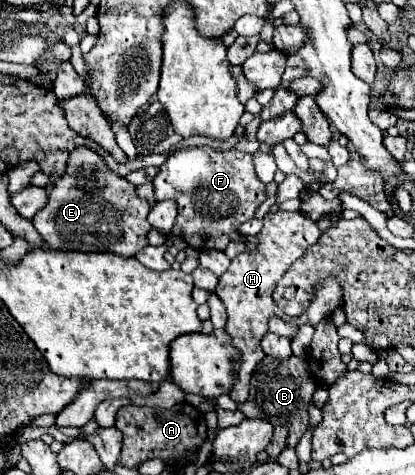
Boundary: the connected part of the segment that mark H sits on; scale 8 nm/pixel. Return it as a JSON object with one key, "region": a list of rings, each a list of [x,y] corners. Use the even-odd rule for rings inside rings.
{"region":[[[278,210],[274,214],[266,214],[262,222],[264,222],[262,232],[256,236],[256,240],[258,240],[256,242],[256,252],[236,256],[232,260],[230,268],[218,278],[218,286],[214,290],[216,296],[224,302],[226,310],[228,310],[226,330],[230,332],[232,342],[236,344],[236,348],[240,348],[240,352],[242,352],[242,366],[238,370],[240,380],[236,382],[236,388],[230,392],[230,398],[238,404],[248,400],[252,372],[254,372],[256,364],[264,358],[262,348],[260,348],[260,338],[268,332],[270,316],[276,314],[282,320],[286,318],[286,314],[280,312],[280,309],[272,300],[272,292],[274,292],[278,280],[290,268],[290,264],[294,260],[298,260],[310,244],[316,244],[318,236],[320,236],[320,228],[316,226],[316,222],[310,220],[302,212]]]}

